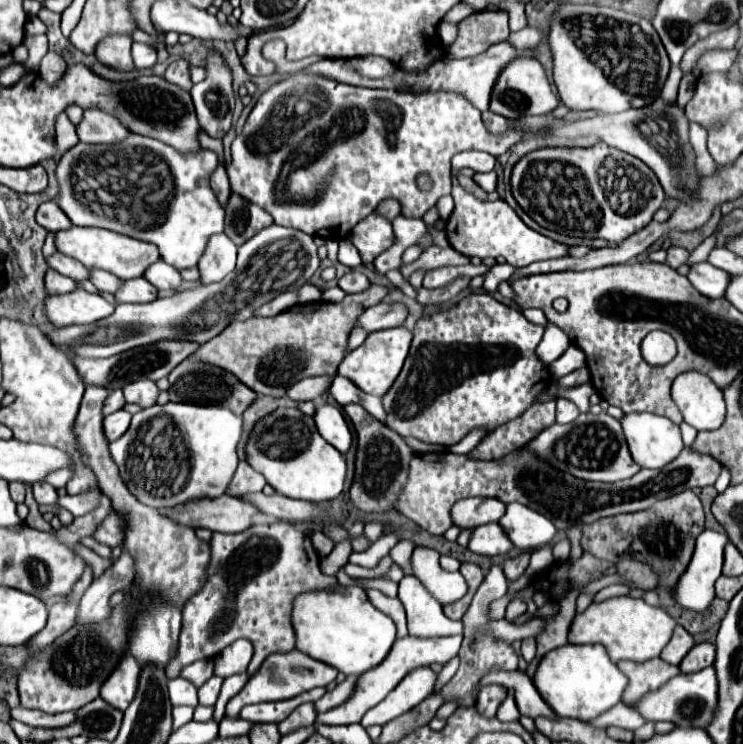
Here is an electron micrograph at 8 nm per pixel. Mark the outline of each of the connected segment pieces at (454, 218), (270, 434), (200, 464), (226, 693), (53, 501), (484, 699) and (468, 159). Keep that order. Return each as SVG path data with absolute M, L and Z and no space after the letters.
M461 185L453 187L455 209L445 225L447 239L453 249L467 257L503 257L513 267L525 267L543 259L559 259L569 255L569 247L529 229L507 203L483 203L467 193Z
M279 407L273 413L261 417L249 435L245 457L255 471L263 473L267 483L277 493L291 499L319 503L335 499L343 491L347 473L345 457L319 435L315 421L303 415L299 409Z
M165 403L153 405L133 415L129 429L113 443L109 443L111 459L119 467L119 475L127 489L143 503L155 509L175 507L179 503L219 497L227 493L227 487L237 469L237 443L241 437L241 417L221 405L193 405L193 403Z
M233 675L233 677L229 677L229 679L223 681L223 687L221 687L219 699L217 699L217 703L215 703L215 711L213 711L213 719L215 719L217 723L219 723L219 721L223 719L223 715L225 715L225 705L227 705L227 701L229 701L235 693L239 693L245 683L247 683L247 677L245 677L245 675Z
M33 483L33 497L39 505L57 505L57 491L49 483Z
M485 685L479 689L477 697L477 711L483 713L483 717L495 717L499 705L507 697L507 689L501 685Z
M465 151L465 153L457 153L453 157L453 167L457 167L457 169L469 167L473 171L491 171L495 167L495 157L487 155L483 151Z

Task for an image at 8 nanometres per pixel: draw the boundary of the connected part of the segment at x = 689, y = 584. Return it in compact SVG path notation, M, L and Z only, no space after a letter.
M705 529L699 537L697 537L697 545L693 551L693 557L687 565L687 569L683 571L683 575L679 577L679 583L673 587L673 595L675 601L689 609L689 611L707 611L715 599L715 581L721 575L721 565L723 565L723 547L727 543L727 535L719 533L719 531L709 531Z

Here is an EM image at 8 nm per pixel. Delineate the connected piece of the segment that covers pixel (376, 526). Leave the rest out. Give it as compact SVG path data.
M371 521L364 527L364 535L371 543L374 543L379 537L381 537L382 532L383 525L379 522Z

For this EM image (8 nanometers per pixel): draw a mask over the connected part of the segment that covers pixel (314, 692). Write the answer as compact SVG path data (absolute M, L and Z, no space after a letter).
M315 687L303 695L297 695L295 699L287 699L287 701L275 701L275 703L257 703L257 705L247 705L241 711L241 717L251 721L251 723L279 723L283 719L287 719L291 715L293 709L297 709L301 703L307 701L317 701L319 697L325 695L325 687Z

